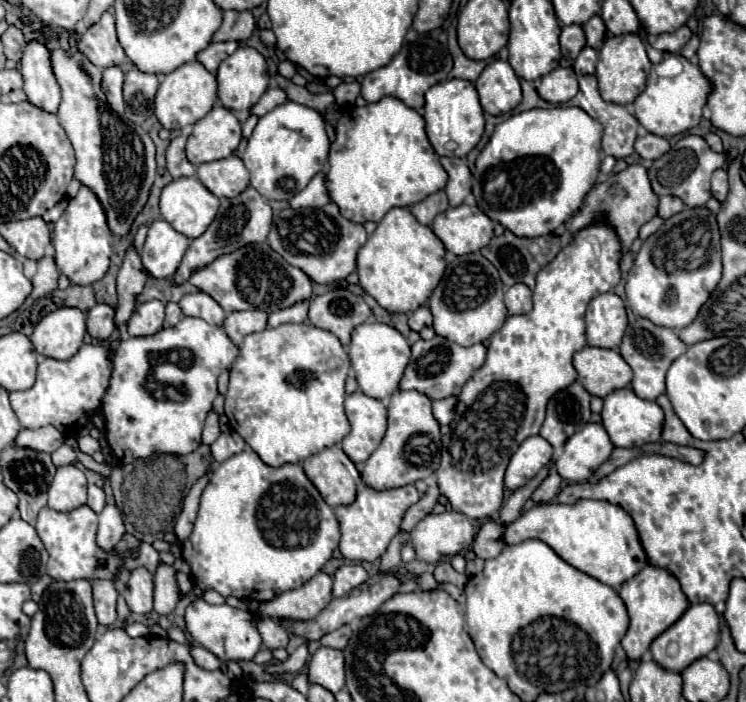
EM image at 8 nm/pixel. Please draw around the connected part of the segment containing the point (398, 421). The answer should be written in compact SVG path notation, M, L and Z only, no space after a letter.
M397 391L389 403L389 425L383 441L373 451L373 455L365 461L365 469L361 479L367 487L375 491L397 489L417 479L429 477L439 467L441 455L441 433L439 423L431 413L431 399L419 395L417 391Z

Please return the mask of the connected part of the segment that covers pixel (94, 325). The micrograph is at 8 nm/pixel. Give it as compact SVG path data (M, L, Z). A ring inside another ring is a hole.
M95 305L87 313L87 333L93 339L109 339L111 333L115 331L113 317L115 317L115 309L113 307L109 307L109 305Z

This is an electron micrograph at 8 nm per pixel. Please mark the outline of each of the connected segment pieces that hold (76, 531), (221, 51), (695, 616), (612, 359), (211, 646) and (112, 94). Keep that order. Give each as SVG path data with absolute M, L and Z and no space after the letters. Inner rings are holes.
M43 507L39 511L35 529L43 541L43 545L49 551L49 563L47 573L53 579L113 579L117 589L123 593L125 583L121 583L121 559L129 549L137 547L137 539L131 535L125 535L121 543L113 551L99 551L95 545L95 533L97 533L97 515L87 507L77 507L69 513L59 513L49 507Z
M209 43L203 51L197 53L197 61L209 71L217 73L217 67L223 59L227 59L239 45L237 43Z
M695 603L687 607L687 611L659 637L651 643L651 655L653 659L669 669L669 671L683 671L683 667L691 665L695 659L705 657L709 651L713 651L719 643L719 615L715 613L713 605L709 603Z
M589 345L573 355L573 367L579 373L577 381L595 397L605 397L611 391L627 387L633 375L619 351Z
M197 597L193 603L189 603L189 607L185 611L185 625L187 625L187 631L193 637L193 641L199 643L201 647L205 647L207 651L211 651L223 663L253 659L255 653L263 645L263 641L259 639L255 615L247 609L237 609L227 603L211 605L211 603L203 601L201 597Z
M111 65L103 69L103 93L107 97L107 103L111 105L113 111L123 113L125 101L123 101L123 69L119 65Z

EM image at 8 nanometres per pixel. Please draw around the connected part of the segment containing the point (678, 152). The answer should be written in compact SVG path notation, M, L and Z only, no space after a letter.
M687 135L679 139L677 145L669 153L665 153L661 159L655 159L647 171L649 171L651 187L659 197L673 195L673 197L679 197L687 207L701 207L711 199L711 191L709 191L711 173L723 167L725 161L727 157L721 153L713 153L701 137Z

